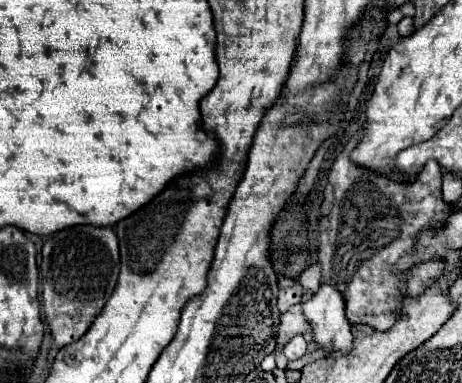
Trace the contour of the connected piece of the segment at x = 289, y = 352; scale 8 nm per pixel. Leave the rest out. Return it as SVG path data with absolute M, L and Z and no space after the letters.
M294 337L294 339L290 339L290 341L284 345L284 355L286 355L290 361L300 359L304 353L306 353L306 341L304 341L304 337Z

